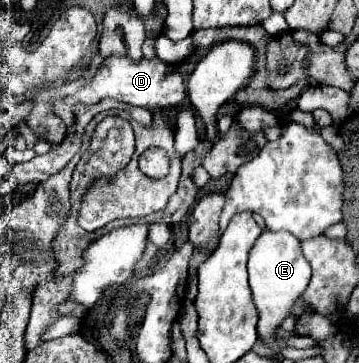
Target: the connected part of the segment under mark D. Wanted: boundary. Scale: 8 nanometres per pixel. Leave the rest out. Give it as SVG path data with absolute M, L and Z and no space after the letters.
M110 55L100 65L98 73L78 93L68 97L78 97L78 101L100 101L102 97L114 97L132 105L146 105L150 111L154 111L156 105L182 105L186 97L186 85L180 73L172 65L158 61L158 57L132 61L126 55Z

